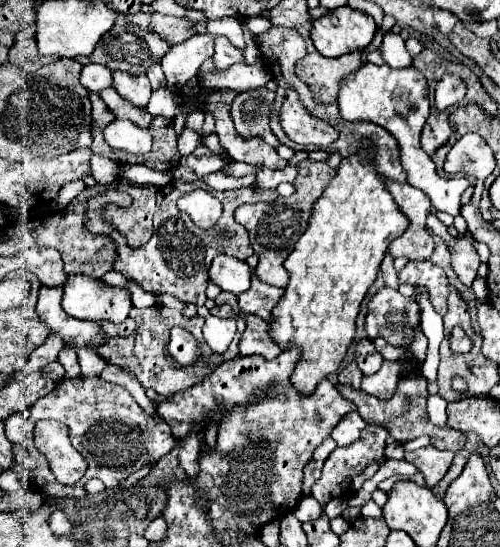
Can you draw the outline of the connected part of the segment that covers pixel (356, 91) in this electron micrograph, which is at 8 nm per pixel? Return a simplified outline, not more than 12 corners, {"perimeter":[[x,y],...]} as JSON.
{"perimeter":[[363,64],[341,80],[345,120],[399,144],[407,184],[459,216],[467,178],[441,178],[419,144],[427,80],[413,66]]}

